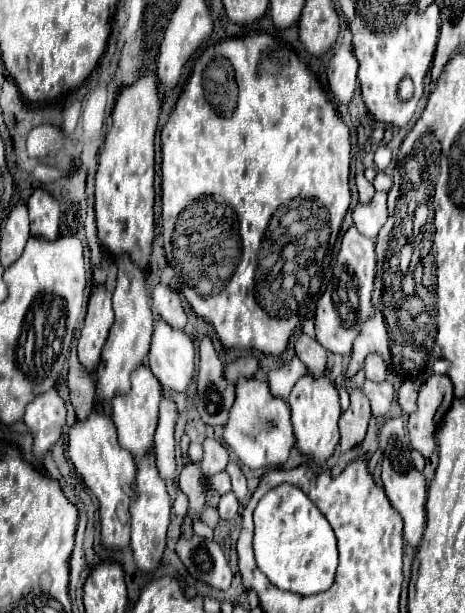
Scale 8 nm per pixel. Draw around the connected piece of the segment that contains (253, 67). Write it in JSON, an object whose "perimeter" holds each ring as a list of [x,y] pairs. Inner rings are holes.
{"perimeter":[[[248,33],[244,37],[224,39],[196,59],[190,77],[178,97],[174,111],[168,117],[168,123],[162,129],[162,237],[164,237],[164,251],[166,259],[174,263],[174,271],[180,279],[180,289],[188,299],[192,311],[204,317],[214,331],[218,333],[224,347],[238,347],[238,349],[256,349],[268,355],[280,355],[286,349],[288,337],[292,335],[294,327],[306,319],[310,301],[320,291],[322,275],[332,263],[334,243],[340,233],[342,219],[350,205],[350,189],[348,189],[348,173],[350,173],[350,133],[344,125],[340,113],[334,109],[326,93],[320,89],[316,77],[310,69],[298,59],[296,53],[288,51],[274,35],[270,33]],[[206,83],[216,83],[216,105],[210,105],[206,95]],[[288,245],[288,261],[298,259],[298,273],[294,273],[294,285],[290,285],[292,277],[286,273],[286,263],[282,259],[282,249]]]}

